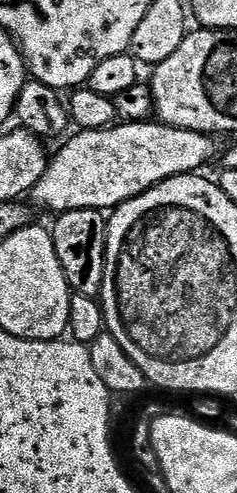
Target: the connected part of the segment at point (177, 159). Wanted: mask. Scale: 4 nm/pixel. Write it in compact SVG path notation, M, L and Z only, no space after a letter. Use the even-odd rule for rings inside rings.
M154 119L115 123L109 129L83 129L59 144L63 145L58 154L47 160L44 175L28 197L35 206L51 209L54 215L81 209L113 211L128 199L164 183L164 179L205 170L202 168L220 153L214 140L209 133L163 125Z

